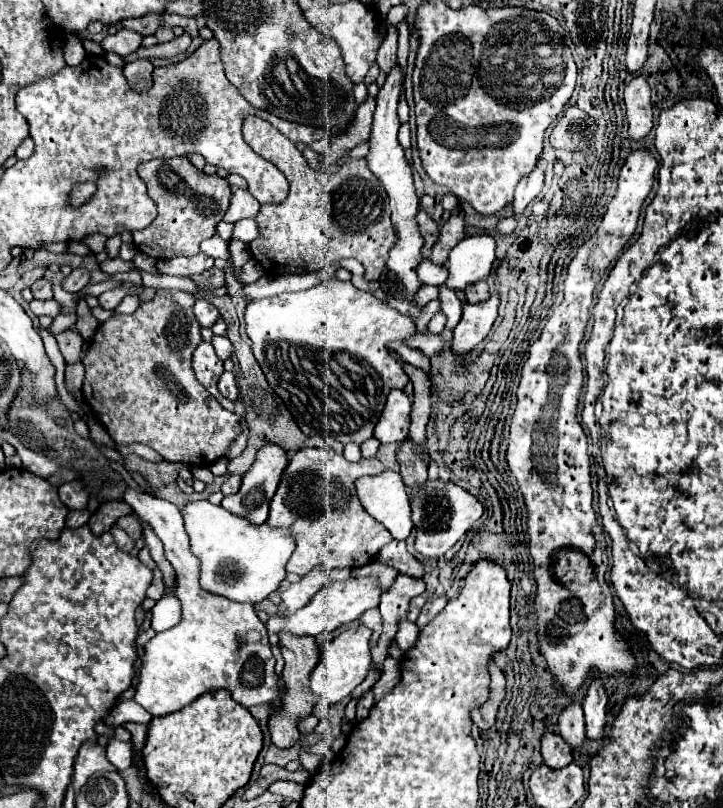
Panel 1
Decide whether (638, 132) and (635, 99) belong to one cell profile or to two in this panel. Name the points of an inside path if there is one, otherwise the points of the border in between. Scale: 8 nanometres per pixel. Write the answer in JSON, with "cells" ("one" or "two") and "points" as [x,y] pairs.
{"cells":"one","points":[[633,116]]}

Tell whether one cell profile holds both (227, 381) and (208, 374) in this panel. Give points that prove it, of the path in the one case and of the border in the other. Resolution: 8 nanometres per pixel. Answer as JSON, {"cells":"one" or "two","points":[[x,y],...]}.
{"cells":"two","points":[[225,370],[219,378],[217,386],[224,397],[234,402]]}

